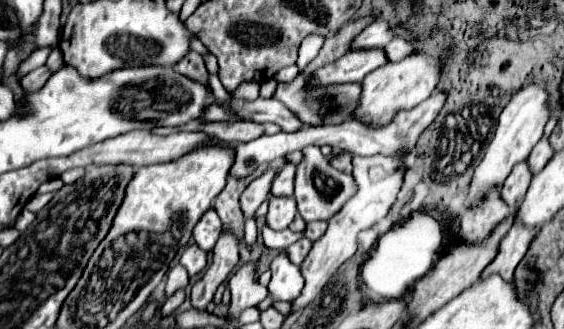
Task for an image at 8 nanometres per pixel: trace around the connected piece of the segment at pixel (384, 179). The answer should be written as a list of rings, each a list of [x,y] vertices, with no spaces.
[[[372,155],[372,157],[354,157],[354,179],[358,183],[358,193],[344,205],[330,221],[326,233],[312,245],[308,257],[302,261],[300,271],[302,277],[306,279],[306,285],[292,301],[292,313],[306,309],[328,285],[330,277],[338,271],[338,267],[348,261],[356,253],[356,235],[362,229],[372,227],[378,219],[384,219],[392,203],[396,201],[396,195],[402,187],[402,175],[404,175],[404,165],[400,157],[384,157],[384,155]]]

